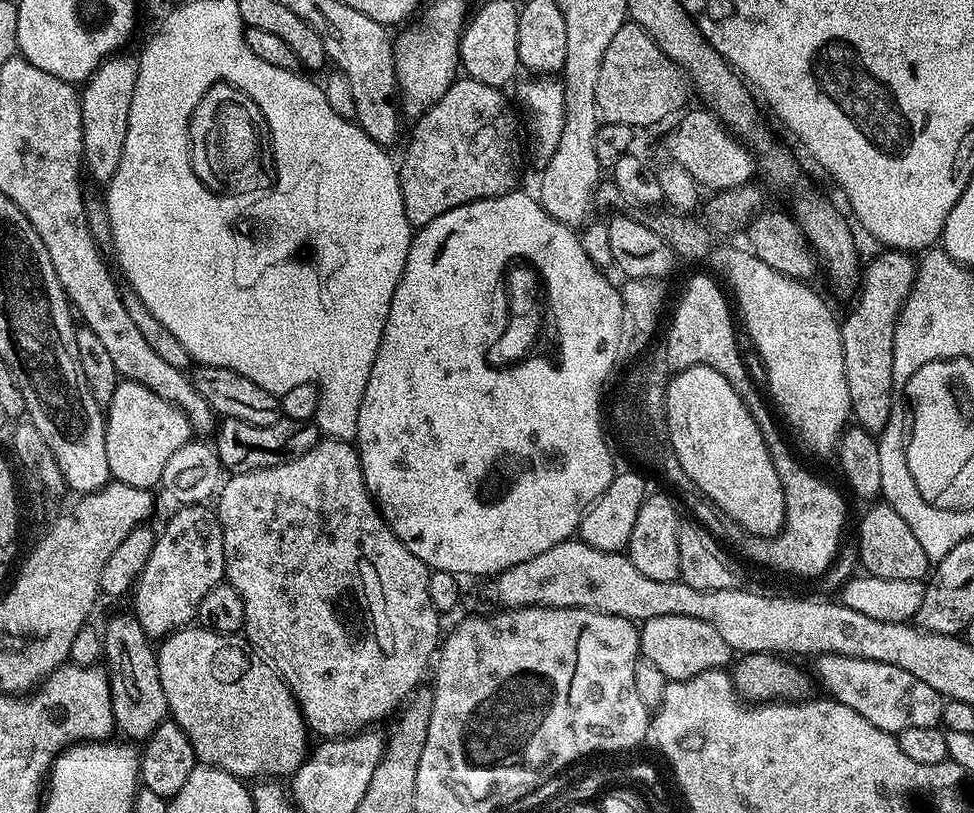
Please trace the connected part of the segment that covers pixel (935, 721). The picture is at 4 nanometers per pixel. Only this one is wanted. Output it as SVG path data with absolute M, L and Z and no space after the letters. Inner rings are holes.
M818 656L814 664L821 686L828 691L825 693L842 702L842 706L850 706L850 710L862 714L866 722L874 722L878 730L899 734L916 726L934 728L940 724L945 697L922 682L922 678L914 678L914 674L899 666L849 656Z

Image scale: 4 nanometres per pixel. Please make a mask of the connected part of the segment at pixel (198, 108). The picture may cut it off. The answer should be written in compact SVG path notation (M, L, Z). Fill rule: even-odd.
M230 79L216 80L210 92L202 92L188 114L186 124L186 152L188 170L210 194L215 192L240 192L252 188L258 180L268 182L264 158L278 156L276 143L269 134L267 113L254 102L250 92L238 94L230 86Z

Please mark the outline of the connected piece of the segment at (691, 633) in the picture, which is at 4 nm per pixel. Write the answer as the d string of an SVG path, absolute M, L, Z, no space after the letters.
M663 616L650 618L639 625L640 651L643 659L650 661L658 670L662 670L665 681L689 680L703 672L715 668L723 669L728 659L733 659L731 648L722 642L722 634L698 618L681 616Z

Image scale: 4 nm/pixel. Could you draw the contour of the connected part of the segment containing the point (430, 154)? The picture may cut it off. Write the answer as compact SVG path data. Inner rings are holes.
M457 78L438 98L430 110L426 110L415 121L412 137L408 140L408 149L404 152L404 161L398 164L402 206L406 206L406 218L413 229L423 228L434 222L438 214L466 206L475 200L485 200L495 196L505 196L513 191L520 180L520 156L522 160L522 136L516 133L518 116L512 113L505 93L494 86L486 86L477 80Z

